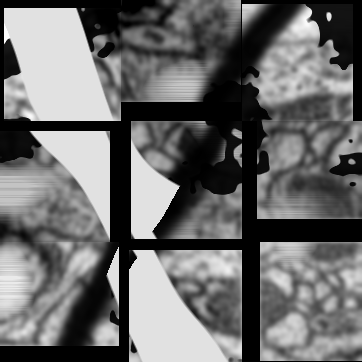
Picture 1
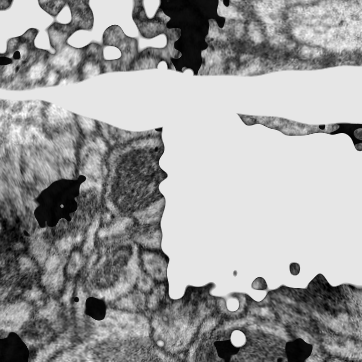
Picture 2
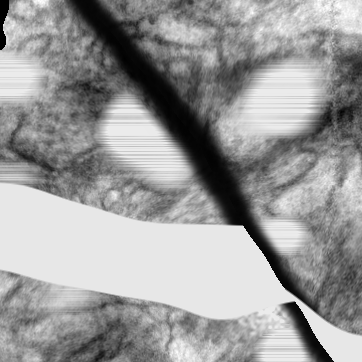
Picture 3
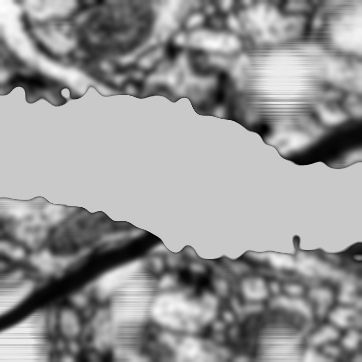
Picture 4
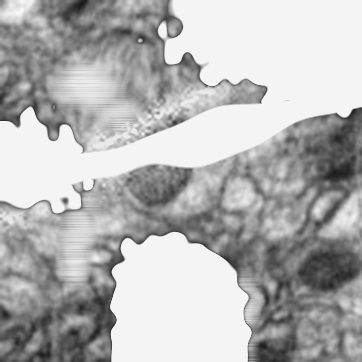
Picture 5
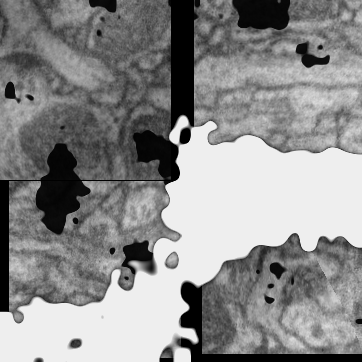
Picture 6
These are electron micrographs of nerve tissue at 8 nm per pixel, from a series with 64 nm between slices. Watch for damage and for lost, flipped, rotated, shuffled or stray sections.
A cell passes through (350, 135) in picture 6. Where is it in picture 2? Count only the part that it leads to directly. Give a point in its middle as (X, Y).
(177, 324)

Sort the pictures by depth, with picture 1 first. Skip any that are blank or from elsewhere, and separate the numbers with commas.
1, 5, 2, 3, 4, 6

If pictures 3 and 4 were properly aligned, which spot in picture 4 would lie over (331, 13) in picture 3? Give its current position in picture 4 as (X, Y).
(344, 78)

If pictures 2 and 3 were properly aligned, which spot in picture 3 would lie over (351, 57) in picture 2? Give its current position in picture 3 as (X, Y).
(311, 37)

